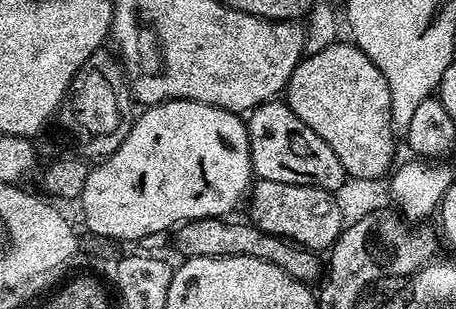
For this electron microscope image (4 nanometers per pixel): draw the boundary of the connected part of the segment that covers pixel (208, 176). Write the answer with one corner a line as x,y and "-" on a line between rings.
176,98
173,102
161,102
157,106
142,109
133,119
133,127
123,140
123,144
110,156
96,163
97,168
93,168
86,178
85,187
79,199
81,210
85,213
85,226
89,229
90,235
107,238
114,243
137,242
140,238
149,238
152,234
161,234
164,230
172,231
181,226
182,223
199,221
200,218
225,218
237,205
246,201
251,187
255,182
253,165
251,164
251,148
249,147
249,127
246,119
239,114
232,114
229,110
224,110
211,104
202,102
187,102
182,98

